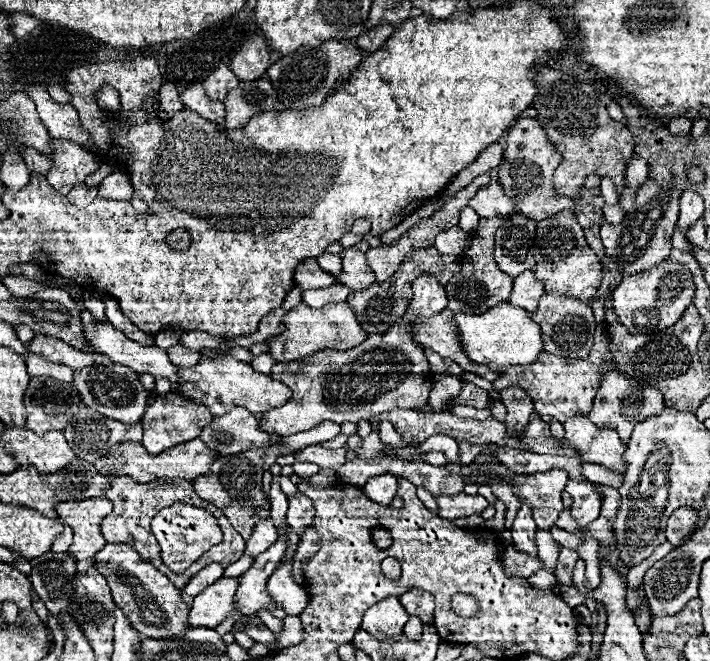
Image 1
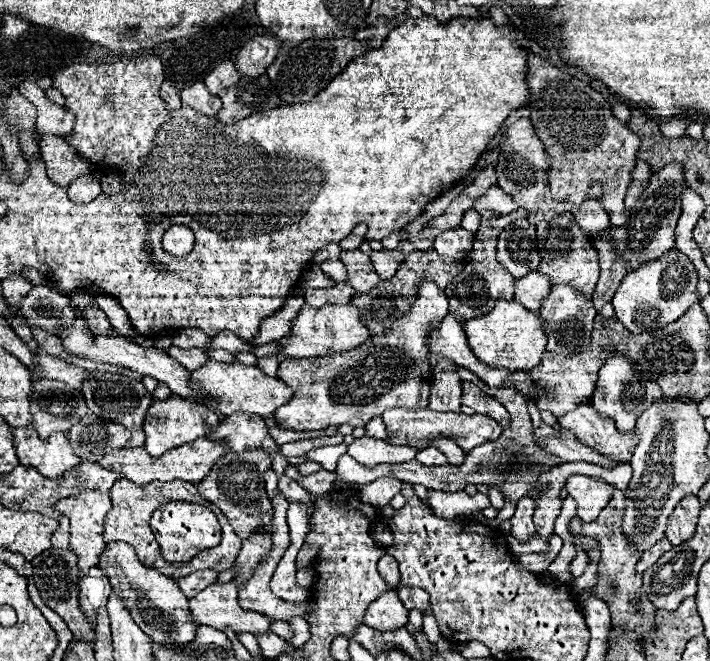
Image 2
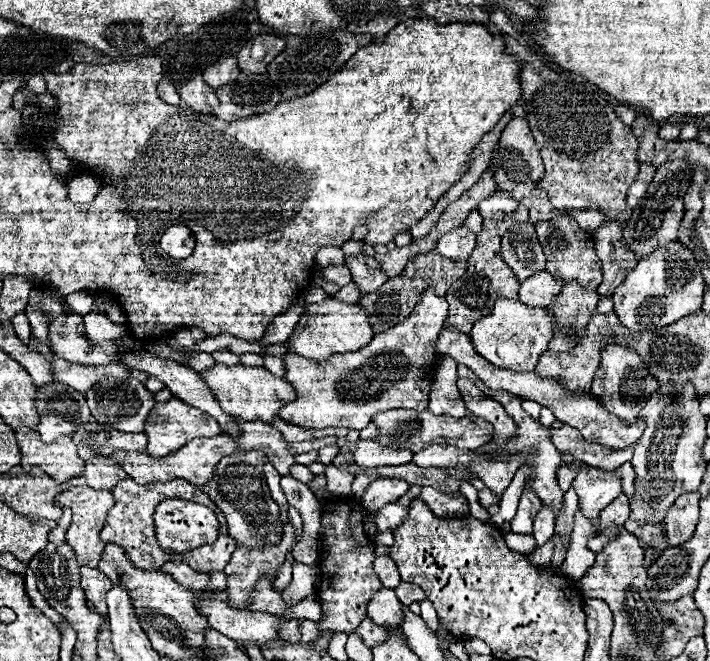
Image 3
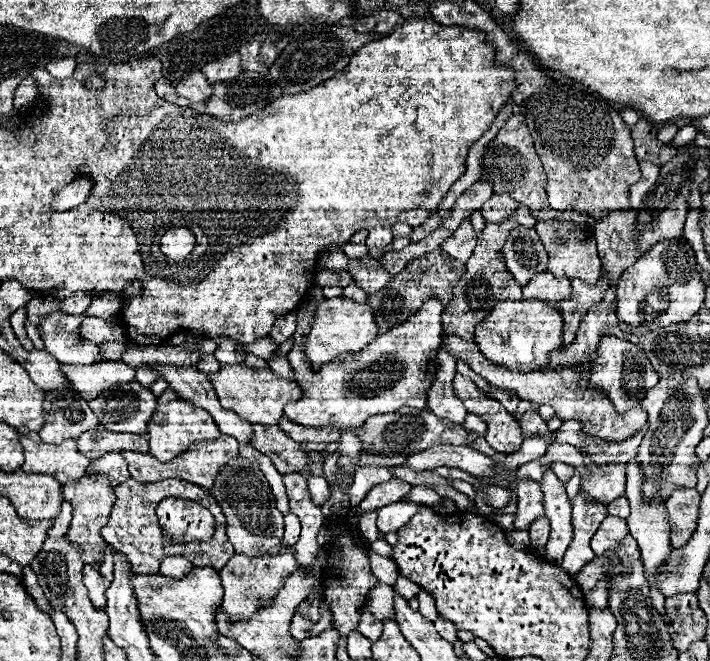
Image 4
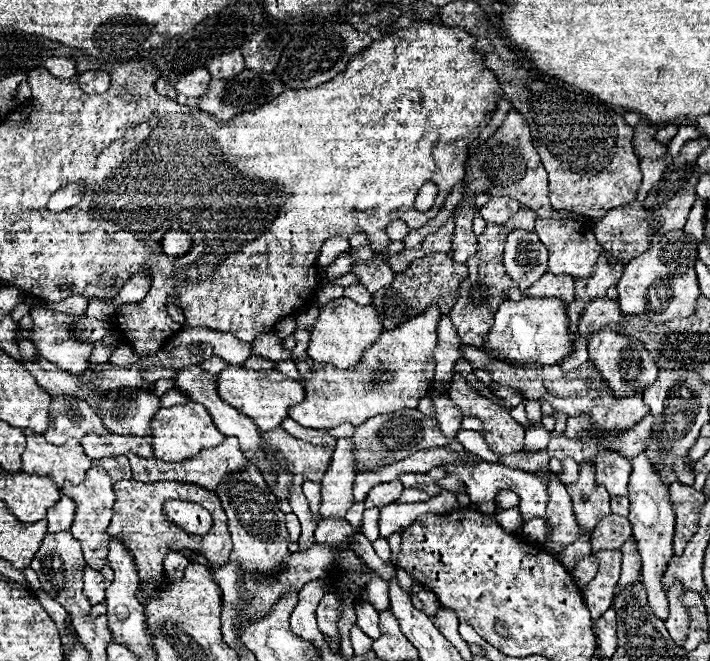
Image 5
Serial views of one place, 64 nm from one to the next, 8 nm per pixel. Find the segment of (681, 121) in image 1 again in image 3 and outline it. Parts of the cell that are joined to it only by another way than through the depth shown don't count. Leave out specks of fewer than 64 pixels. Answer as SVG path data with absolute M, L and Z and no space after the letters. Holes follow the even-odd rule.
M664 124L660 126L660 138L676 140L680 136L680 130L682 130L682 124Z

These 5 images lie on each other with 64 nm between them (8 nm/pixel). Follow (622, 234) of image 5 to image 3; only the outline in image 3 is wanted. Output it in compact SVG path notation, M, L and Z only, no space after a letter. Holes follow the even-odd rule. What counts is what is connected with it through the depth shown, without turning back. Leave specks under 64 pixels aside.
M608 220L604 226L600 226L594 232L596 252L598 252L598 258L602 262L602 272L604 272L602 282L598 286L600 300L606 296L612 296L614 290L624 280L624 276L636 266L632 252L624 246L622 230L624 230L622 224Z

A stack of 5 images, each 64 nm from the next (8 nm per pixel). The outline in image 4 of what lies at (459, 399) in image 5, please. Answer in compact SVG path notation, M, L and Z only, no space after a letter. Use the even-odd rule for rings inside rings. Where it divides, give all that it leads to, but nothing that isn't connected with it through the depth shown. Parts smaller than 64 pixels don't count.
M460 374L454 378L454 390L456 396L464 402L466 410L470 414L480 416L488 424L484 438L492 448L496 448L502 454L510 454L520 448L522 444L520 424L514 420L512 414L504 410L502 404L488 398L484 392L476 388L476 384L470 378Z

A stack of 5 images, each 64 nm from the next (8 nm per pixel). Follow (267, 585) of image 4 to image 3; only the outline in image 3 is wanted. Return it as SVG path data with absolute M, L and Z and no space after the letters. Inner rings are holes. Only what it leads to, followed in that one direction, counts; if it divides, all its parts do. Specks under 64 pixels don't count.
M286 524L284 538L276 546L272 544L264 544L262 548L238 546L232 560L224 568L228 576L226 588L230 592L230 604L234 604L240 610L246 610L250 590L254 588L256 580L260 576L268 576L270 582L274 582L276 570L286 560L286 554L292 546L294 546L294 530L290 524Z

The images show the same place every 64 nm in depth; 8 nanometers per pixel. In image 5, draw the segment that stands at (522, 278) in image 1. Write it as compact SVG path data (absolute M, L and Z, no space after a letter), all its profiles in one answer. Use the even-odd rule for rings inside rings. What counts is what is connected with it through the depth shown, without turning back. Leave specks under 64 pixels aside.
M546 272L524 294L530 298L560 298L564 302L570 302L574 300L574 278L554 276Z

